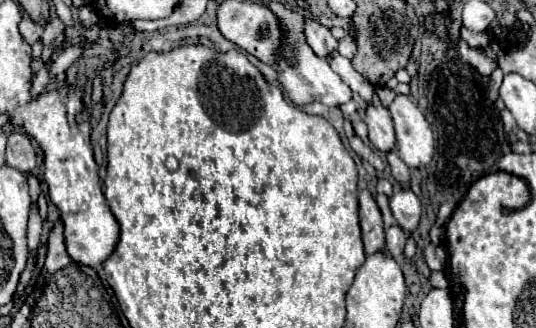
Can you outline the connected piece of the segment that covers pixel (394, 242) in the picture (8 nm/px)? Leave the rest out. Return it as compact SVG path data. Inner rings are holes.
M392 225L386 231L386 251L392 257L400 257L404 253L404 243L406 243L408 235L404 233L404 229L400 229L400 225Z

